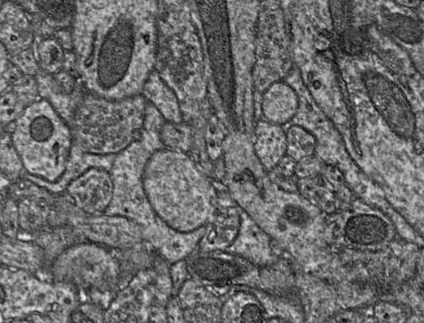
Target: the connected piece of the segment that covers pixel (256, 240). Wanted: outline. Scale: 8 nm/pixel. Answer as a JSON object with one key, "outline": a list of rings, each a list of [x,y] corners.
{"outline":[[[240,207],[240,228],[233,243],[225,249],[226,253],[241,256],[259,267],[275,264],[279,257],[271,248],[271,237]]]}

